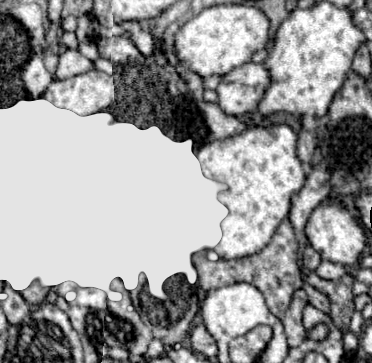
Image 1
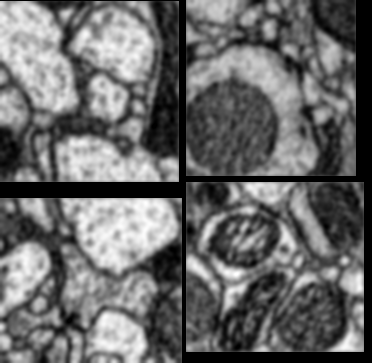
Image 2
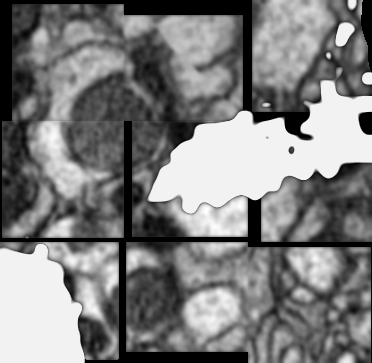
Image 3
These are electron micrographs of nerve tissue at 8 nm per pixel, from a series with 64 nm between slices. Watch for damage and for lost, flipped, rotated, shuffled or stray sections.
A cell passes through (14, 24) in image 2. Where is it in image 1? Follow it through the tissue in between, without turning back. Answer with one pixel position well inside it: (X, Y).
(314, 48)

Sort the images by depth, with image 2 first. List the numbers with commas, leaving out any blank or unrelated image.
2, 3, 1

